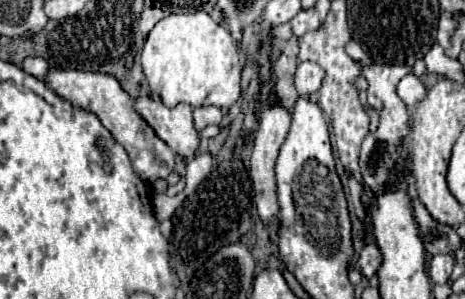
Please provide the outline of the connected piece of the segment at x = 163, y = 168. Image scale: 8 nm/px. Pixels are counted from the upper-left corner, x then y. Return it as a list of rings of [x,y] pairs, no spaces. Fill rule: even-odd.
[[[51,68],[47,72],[45,84],[53,88],[59,96],[63,96],[69,102],[77,102],[77,106],[85,106],[87,110],[93,110],[105,128],[125,146],[135,172],[145,182],[155,182],[157,178],[167,178],[175,168],[175,154],[173,150],[155,134],[155,130],[133,110],[133,98],[123,90],[117,78],[103,74],[103,72],[85,72],[85,70],[63,70],[63,68]]]

